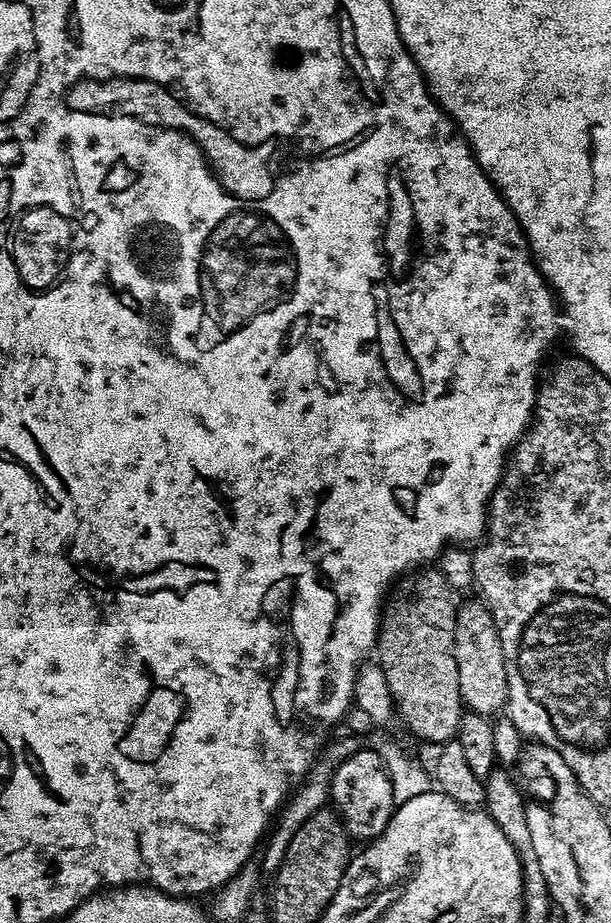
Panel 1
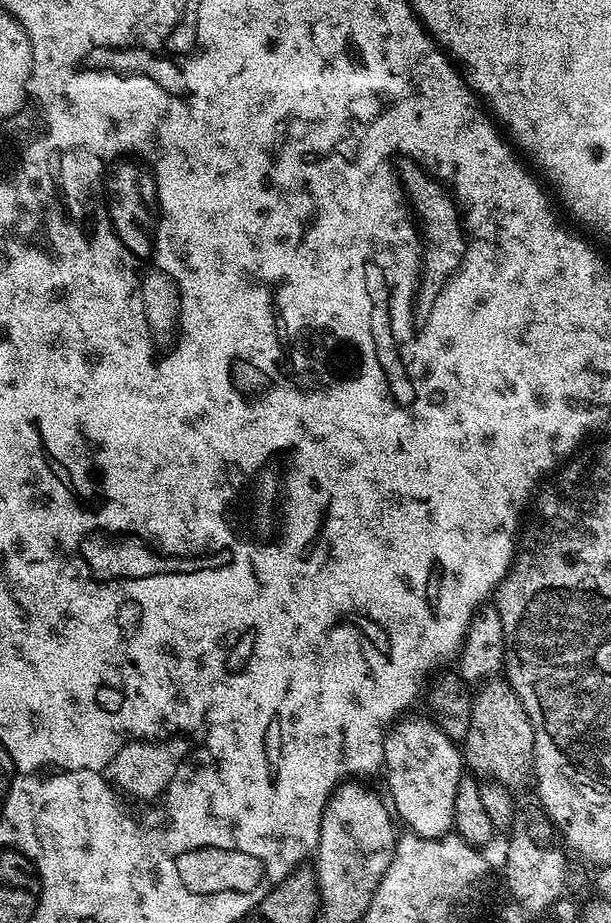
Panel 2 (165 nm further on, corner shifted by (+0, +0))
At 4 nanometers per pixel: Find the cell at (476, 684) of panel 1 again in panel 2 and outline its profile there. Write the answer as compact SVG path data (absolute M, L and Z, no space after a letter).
M490 678L473 693L470 730L462 741L467 767L477 775L515 786L530 774L535 752L533 726L511 684L502 678Z

